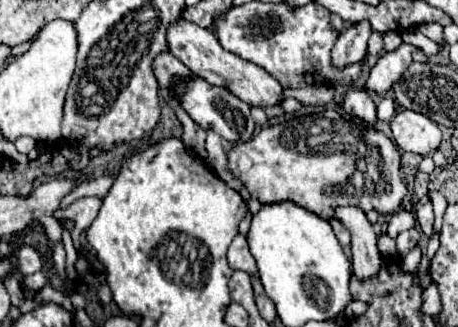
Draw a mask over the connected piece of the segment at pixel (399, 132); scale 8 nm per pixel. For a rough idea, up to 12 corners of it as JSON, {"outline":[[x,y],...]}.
{"outline":[[403,109],[391,119],[401,151],[429,155],[441,131],[427,115]]}

